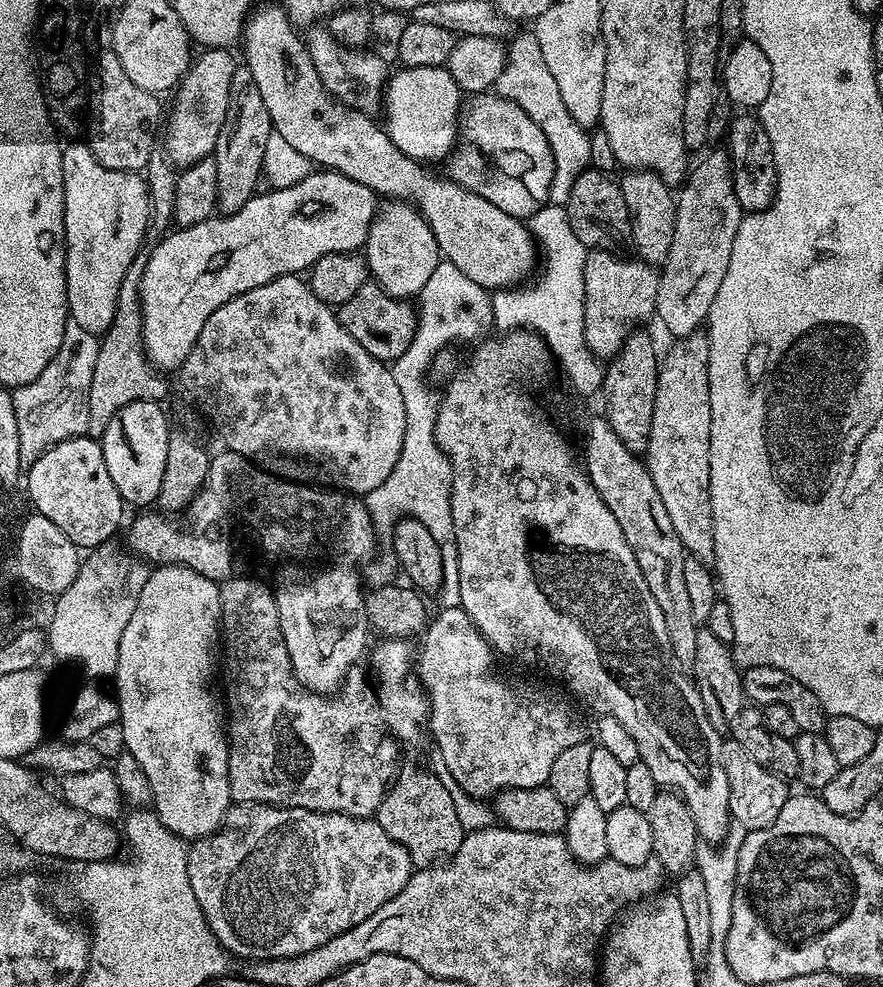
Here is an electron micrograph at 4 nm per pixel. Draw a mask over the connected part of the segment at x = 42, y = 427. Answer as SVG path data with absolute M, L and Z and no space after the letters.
M69 322L62 334L62 346L58 346L58 354L54 354L46 370L42 370L34 382L12 392L21 465L32 464L58 442L87 433L90 378L94 378L94 362L98 362L99 349L98 337Z

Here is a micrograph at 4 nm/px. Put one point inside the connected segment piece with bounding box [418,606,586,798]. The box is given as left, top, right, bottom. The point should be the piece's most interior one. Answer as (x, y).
(493, 735)

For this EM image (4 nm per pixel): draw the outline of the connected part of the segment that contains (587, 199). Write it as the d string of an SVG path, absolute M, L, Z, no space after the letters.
M589 167L574 182L574 190L570 190L570 198L566 205L566 211L570 218L570 226L574 226L574 234L578 234L578 242L582 242L585 248L598 252L611 252L613 254L624 254L633 247L632 223L630 214L626 210L626 198L622 198L622 190L619 183L607 172L599 172L594 167Z

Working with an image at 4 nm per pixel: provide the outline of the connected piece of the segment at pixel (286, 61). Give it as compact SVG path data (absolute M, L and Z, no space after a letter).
M257 7L244 22L243 63L250 70L250 74L254 74L254 83L258 85L262 102L270 113L272 131L280 134L313 165L324 170L340 172L346 178L354 178L354 182L362 182L362 186L375 192L377 197L410 202L430 226L438 242L441 257L458 266L458 270L462 270L466 278L478 282L478 286L489 290L503 290L523 285L533 275L532 267L535 264L537 267L538 264L538 249L527 223L519 216L506 214L506 210L498 210L494 202L474 194L469 188L455 184L450 178L439 180L436 176L428 176L427 170L424 169L427 167L402 154L402 150L394 146L387 131L379 123L376 125L372 121L371 115L357 112L355 108L347 108L324 89L322 80L318 78L318 70L314 70L307 43L281 7L259 8Z

